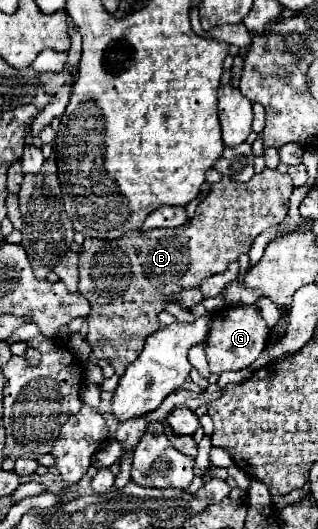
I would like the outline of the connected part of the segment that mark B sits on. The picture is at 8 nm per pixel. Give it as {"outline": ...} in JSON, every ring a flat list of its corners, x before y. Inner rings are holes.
{"outline":[[266,168,260,174,254,174,252,180,244,184,236,184,230,180,220,180,220,184,212,186,208,196,198,204,196,216,178,228,164,230,148,230,140,234,140,230,132,230,118,240,98,240,86,238,84,250,80,254,80,282,78,292,92,304,92,312,88,316,90,332,86,336,92,346,94,358,108,358,114,366,116,374,122,376,128,364,140,356,140,348,144,340,160,328,158,314,164,310,168,296,172,296,178,288,196,288,206,276,224,272,230,262,238,260,240,254,246,254,258,234,268,230,270,226,280,224,288,214,288,198,294,190,292,178,288,174,280,174,278,170]]}

